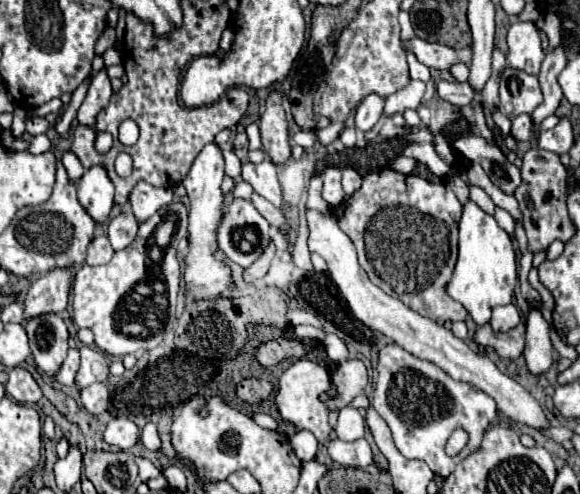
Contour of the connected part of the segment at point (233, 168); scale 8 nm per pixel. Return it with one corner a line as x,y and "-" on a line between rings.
224,145
222,149
224,149
224,161
226,161
226,175
232,177
232,179
238,179
240,177
240,169
242,169
240,159
234,155
234,151
228,145

